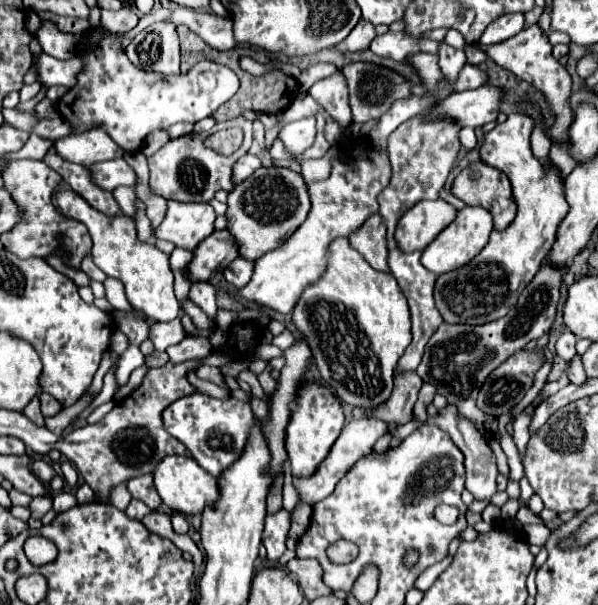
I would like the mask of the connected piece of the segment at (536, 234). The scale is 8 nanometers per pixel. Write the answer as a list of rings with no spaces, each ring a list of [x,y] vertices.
[[[510,114],[506,122],[498,124],[484,136],[480,146],[480,160],[488,166],[502,170],[510,182],[518,214],[514,222],[498,232],[492,230],[490,242],[482,252],[458,270],[438,276],[434,286],[434,302],[440,316],[448,324],[486,324],[508,314],[520,296],[520,286],[526,276],[534,276],[550,246],[556,240],[558,224],[568,214],[568,202],[564,196],[564,176],[550,162],[546,168],[530,148],[530,134],[534,120],[526,114]]]

